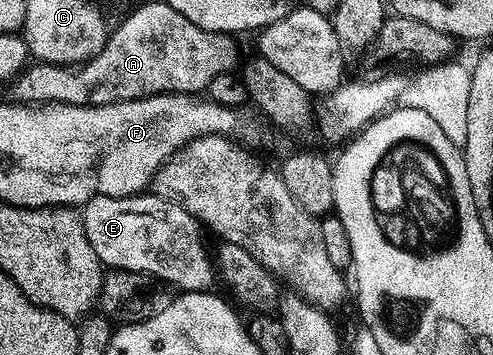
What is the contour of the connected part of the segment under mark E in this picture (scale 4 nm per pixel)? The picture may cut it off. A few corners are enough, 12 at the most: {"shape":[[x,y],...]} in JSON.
{"shape":[[152,192],[83,207],[102,267],[208,291],[197,219]]}

